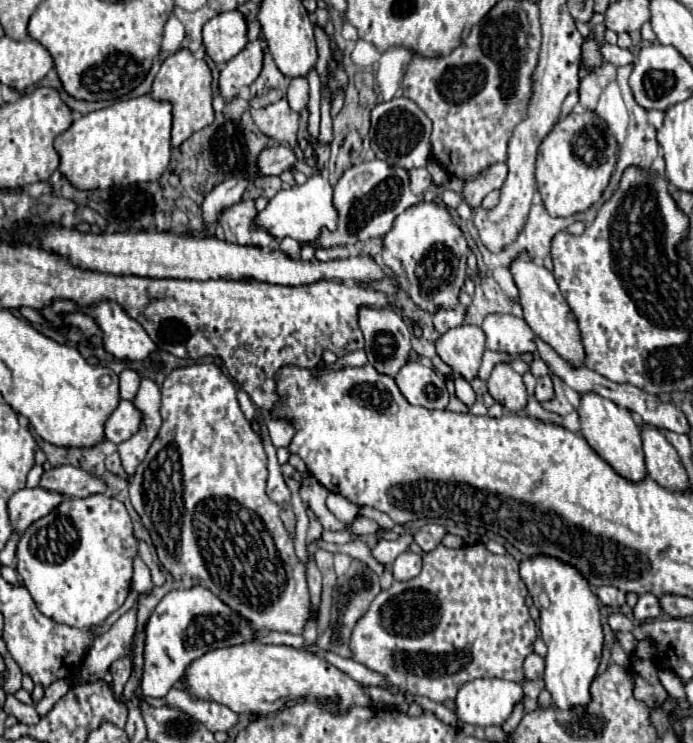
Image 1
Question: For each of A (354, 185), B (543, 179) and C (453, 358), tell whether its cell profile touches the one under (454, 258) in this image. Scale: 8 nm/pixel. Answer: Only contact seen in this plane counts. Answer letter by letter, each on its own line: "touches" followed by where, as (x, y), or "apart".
A: touches (400, 213)
B: apart
C: touches (452, 327)

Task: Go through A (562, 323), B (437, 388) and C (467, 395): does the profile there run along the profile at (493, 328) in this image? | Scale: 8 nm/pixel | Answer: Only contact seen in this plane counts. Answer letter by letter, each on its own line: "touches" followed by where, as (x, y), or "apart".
A: touches (529, 326)
B: apart
C: apart

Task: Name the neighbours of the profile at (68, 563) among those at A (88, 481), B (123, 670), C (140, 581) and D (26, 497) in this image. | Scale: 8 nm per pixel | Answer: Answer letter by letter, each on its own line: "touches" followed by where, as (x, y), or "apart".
A: touches (87, 496)
B: apart
C: touches (132, 572)
D: touches (44, 515)

